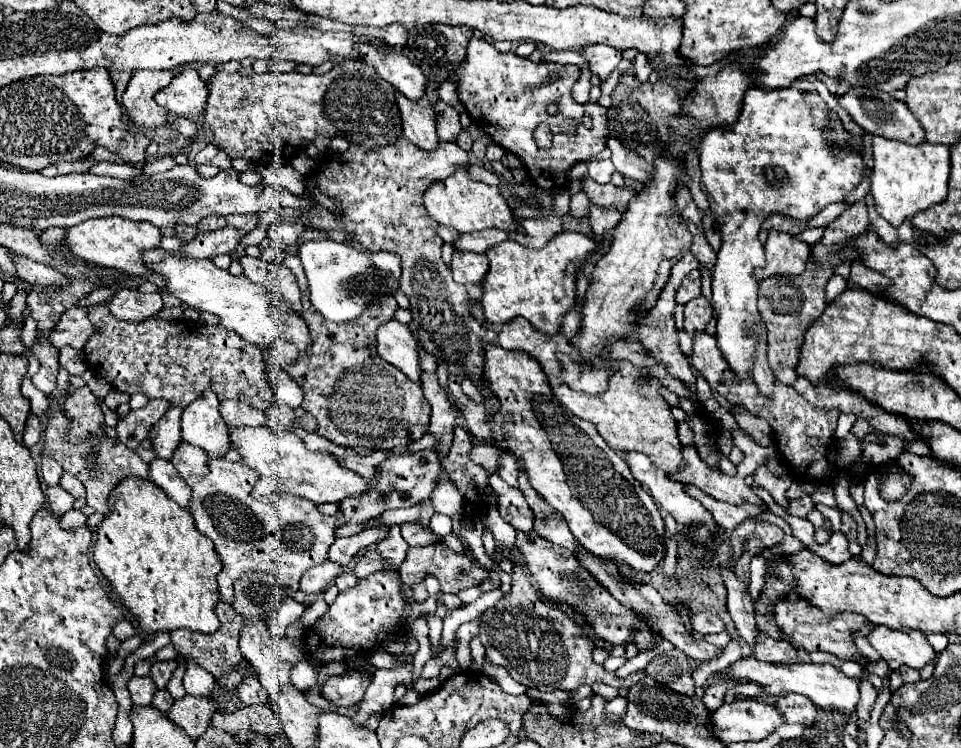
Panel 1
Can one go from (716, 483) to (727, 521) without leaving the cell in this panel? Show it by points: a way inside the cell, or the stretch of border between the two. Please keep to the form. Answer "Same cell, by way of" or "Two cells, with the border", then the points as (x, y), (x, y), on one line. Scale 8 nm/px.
Two cells, with the border (689, 485), (702, 490), (715, 500), (734, 505), (742, 503), (751, 504)

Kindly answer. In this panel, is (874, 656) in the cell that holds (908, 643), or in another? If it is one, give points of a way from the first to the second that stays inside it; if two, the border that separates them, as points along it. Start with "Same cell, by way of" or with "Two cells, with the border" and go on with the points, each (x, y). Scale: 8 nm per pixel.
Two cells, with the border (872, 629), (867, 638), (868, 641), (871, 643), (871, 646), (875, 648), (875, 650), (877, 650), (879, 654), (881, 654), (882, 659)

